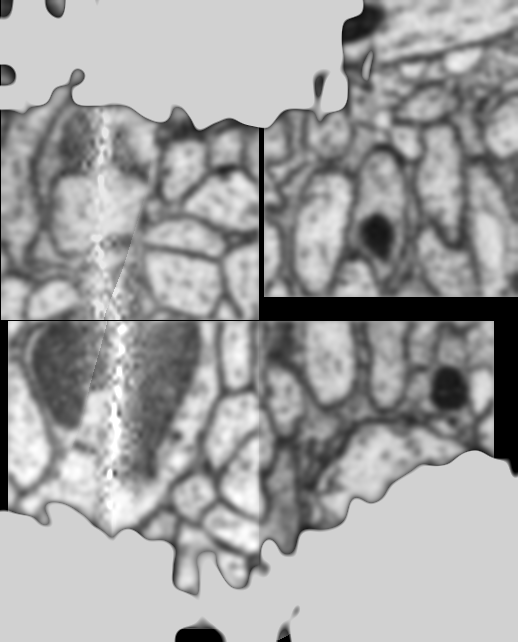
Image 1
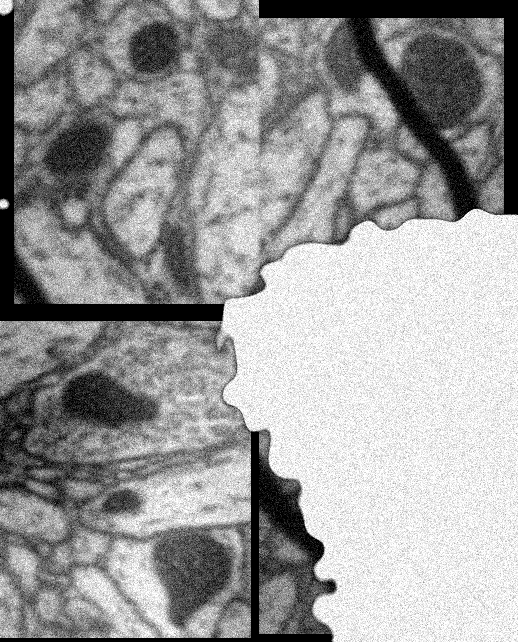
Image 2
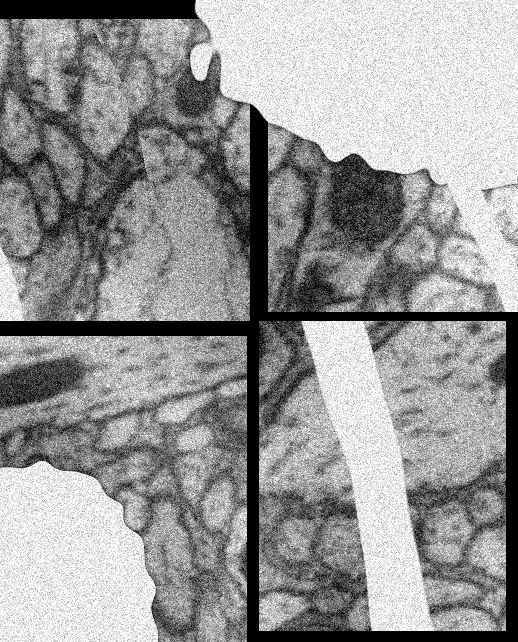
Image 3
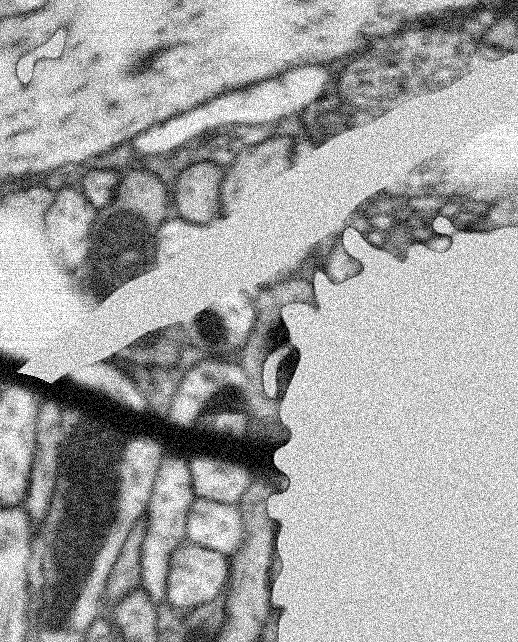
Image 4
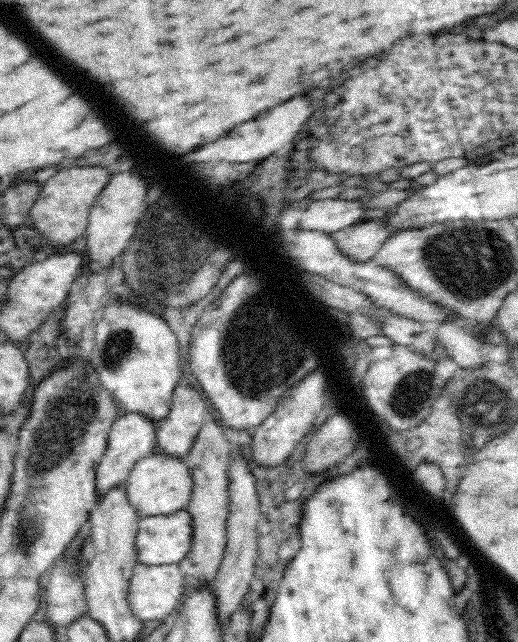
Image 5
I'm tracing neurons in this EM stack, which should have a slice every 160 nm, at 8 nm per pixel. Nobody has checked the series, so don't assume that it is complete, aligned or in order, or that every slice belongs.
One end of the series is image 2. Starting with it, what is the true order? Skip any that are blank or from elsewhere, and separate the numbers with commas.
2, 5, 4, 3, 1

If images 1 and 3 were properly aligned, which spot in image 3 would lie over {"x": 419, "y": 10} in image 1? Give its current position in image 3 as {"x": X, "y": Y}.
{"x": 160, "y": 370}

